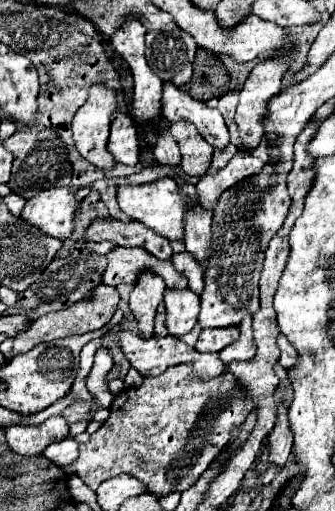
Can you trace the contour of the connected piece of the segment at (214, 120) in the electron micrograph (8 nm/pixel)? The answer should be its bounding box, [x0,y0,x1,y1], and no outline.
[162,81,228,147]

